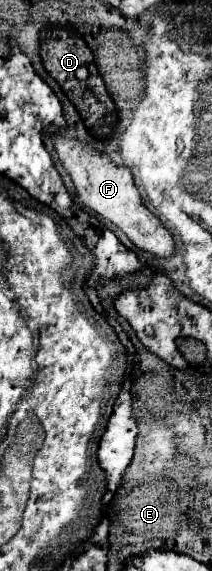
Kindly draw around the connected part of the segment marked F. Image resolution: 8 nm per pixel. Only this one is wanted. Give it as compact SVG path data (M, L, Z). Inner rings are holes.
M55 137L55 149L59 153L59 159L63 161L65 171L71 175L75 189L77 189L77 195L79 195L79 201L83 205L87 205L97 215L101 215L107 221L111 221L113 225L117 225L137 249L147 251L147 253L157 255L157 257L163 257L163 259L167 259L175 253L175 241L173 241L171 233L141 203L139 191L137 191L127 167L113 165L105 155L91 151L85 143L79 143L75 139Z

